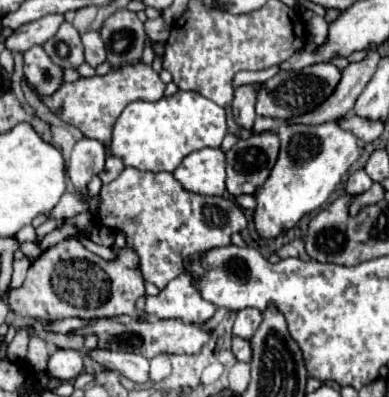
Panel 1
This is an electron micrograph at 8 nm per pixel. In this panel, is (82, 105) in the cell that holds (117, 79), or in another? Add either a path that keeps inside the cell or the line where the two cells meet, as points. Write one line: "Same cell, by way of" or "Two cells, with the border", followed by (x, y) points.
Same cell, by way of (89, 109)

